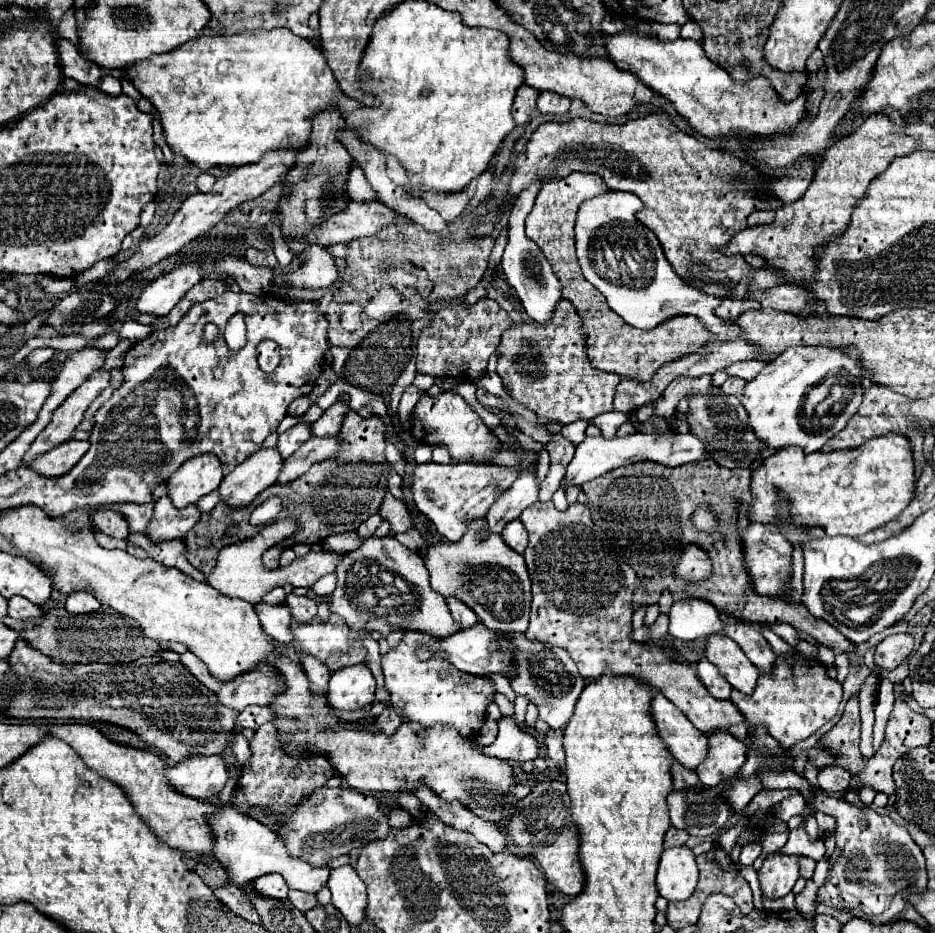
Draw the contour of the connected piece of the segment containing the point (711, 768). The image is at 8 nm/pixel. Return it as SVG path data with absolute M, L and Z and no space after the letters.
M717 732L707 738L711 744L709 756L697 768L697 776L705 788L711 788L727 778L733 778L739 772L739 768L745 764L747 748L729 732Z

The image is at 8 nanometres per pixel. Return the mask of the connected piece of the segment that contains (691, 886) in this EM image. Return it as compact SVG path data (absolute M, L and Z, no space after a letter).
M687 846L667 848L661 856L657 878L655 878L657 892L669 902L687 900L695 892L697 876L699 870L691 848Z

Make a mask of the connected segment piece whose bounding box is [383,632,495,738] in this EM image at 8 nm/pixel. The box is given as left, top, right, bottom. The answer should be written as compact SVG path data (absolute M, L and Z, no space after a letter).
M407 632L397 650L383 656L385 688L391 692L391 706L405 720L415 720L423 726L433 726L435 722L451 724L461 732L461 736L475 738L485 722L487 706L495 696L495 686L487 678L459 672L453 664L447 664L447 660L421 662L415 652L417 646L435 644L435 640L439 638L421 632Z

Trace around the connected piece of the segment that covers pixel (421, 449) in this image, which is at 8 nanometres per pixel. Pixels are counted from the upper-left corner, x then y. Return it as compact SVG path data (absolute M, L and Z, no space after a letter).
M420 444L414 451L414 460L417 464L428 463L432 461L433 447L427 444Z

